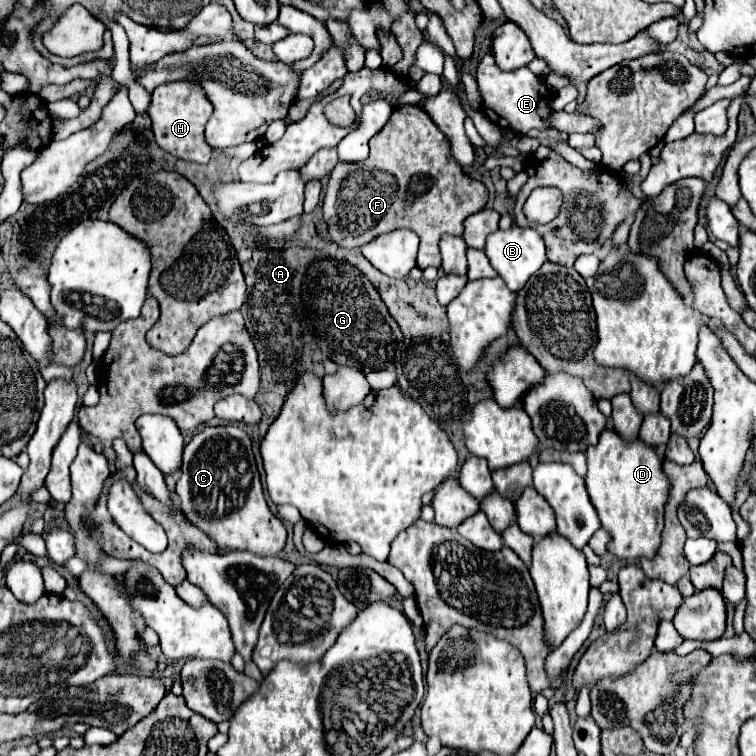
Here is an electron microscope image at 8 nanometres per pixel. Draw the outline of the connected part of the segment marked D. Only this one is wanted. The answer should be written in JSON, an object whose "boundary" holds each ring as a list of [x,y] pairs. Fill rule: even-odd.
{"boundary":[[[657,412],[645,416],[643,426],[639,430],[639,438],[625,440],[615,432],[615,428],[605,426],[605,430],[599,436],[599,444],[587,448],[585,452],[589,468],[585,476],[587,492],[599,514],[601,526],[611,534],[609,552],[617,558],[653,558],[661,544],[661,508],[665,508],[669,500],[669,480],[663,472],[663,460],[655,448],[663,448],[669,436],[671,422],[667,420],[667,416],[663,416],[663,412]]]}

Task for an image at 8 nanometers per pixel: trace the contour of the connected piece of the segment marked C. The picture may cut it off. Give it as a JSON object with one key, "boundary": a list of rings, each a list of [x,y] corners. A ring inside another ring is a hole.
{"boundary":[[[235,424],[217,426],[217,428],[205,426],[201,432],[197,432],[191,438],[191,442],[185,446],[185,452],[183,452],[181,478],[177,480],[175,494],[181,502],[185,516],[197,528],[201,528],[205,534],[209,534],[219,546],[223,546],[227,550],[249,550],[249,552],[255,552],[261,556],[275,556],[285,546],[287,530],[285,530],[283,522],[269,510],[269,506],[265,502],[259,472],[257,472],[253,450],[251,450],[251,440]]]}

